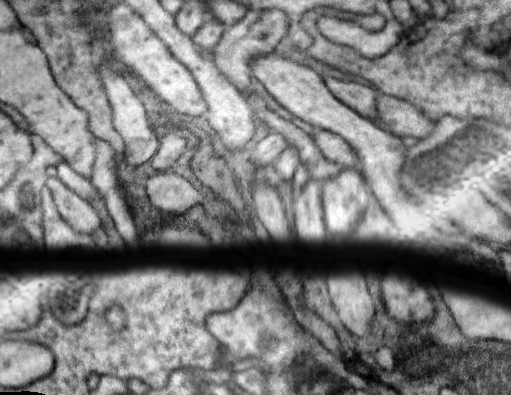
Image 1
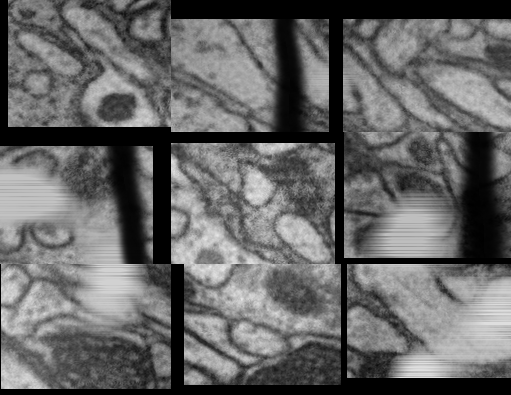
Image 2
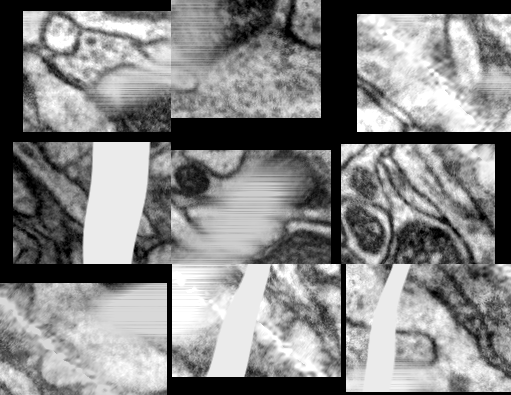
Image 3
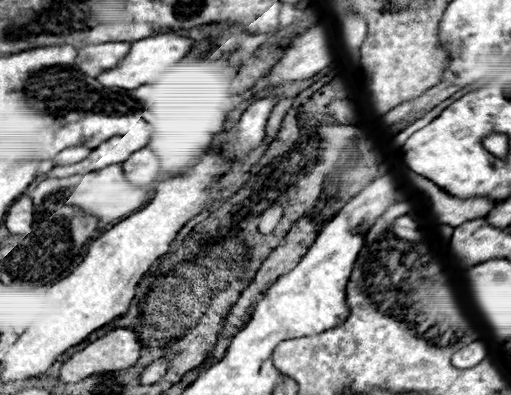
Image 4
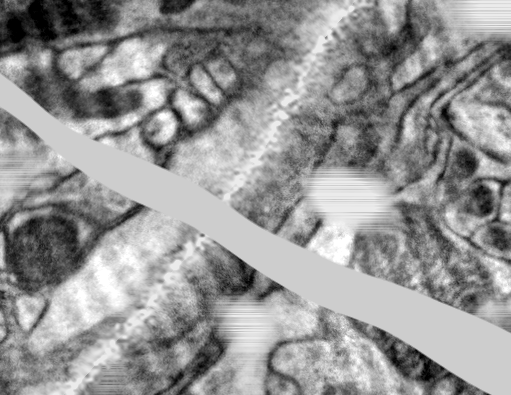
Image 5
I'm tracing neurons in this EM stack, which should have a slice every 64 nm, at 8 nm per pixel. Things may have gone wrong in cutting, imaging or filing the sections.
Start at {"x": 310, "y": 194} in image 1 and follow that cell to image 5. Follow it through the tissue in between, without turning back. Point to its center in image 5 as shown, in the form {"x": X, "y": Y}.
{"x": 192, "y": 109}

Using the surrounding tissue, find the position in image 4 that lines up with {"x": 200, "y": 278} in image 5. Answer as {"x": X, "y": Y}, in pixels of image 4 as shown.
{"x": 210, "y": 273}

